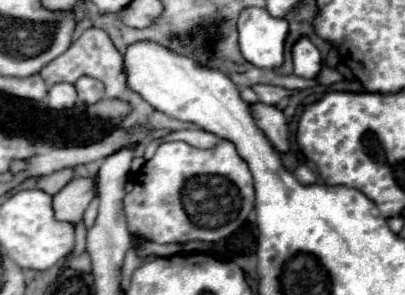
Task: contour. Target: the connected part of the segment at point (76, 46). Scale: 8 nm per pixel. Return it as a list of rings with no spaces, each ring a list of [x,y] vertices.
[[[87,29],[63,55],[59,55],[55,61],[51,61],[47,67],[43,67],[41,77],[43,81],[51,87],[55,83],[75,83],[79,77],[89,75],[95,77],[99,81],[105,83],[109,97],[119,97],[127,91],[131,91],[127,87],[127,75],[125,75],[125,67],[123,67],[123,55],[115,49],[113,41],[109,45],[109,35],[103,29]]]

